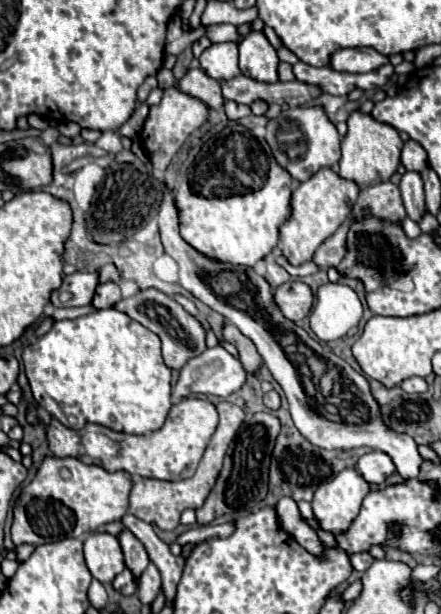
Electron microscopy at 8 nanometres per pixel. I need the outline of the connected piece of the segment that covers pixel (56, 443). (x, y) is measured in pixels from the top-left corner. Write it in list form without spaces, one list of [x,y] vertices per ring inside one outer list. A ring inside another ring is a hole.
[[[188,397],[172,405],[164,425],[148,435],[126,435],[96,423],[88,423],[84,429],[74,431],[64,427],[52,417],[50,425],[46,427],[46,439],[50,451],[56,457],[76,457],[88,465],[98,465],[106,471],[128,471],[132,475],[178,481],[194,475],[202,459],[202,453],[216,431],[216,425],[218,425],[216,407],[210,401]]]

